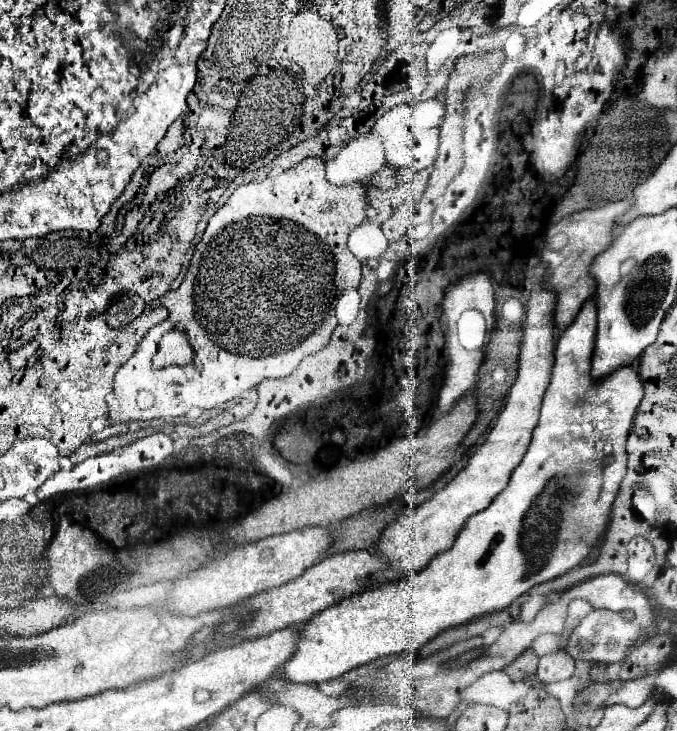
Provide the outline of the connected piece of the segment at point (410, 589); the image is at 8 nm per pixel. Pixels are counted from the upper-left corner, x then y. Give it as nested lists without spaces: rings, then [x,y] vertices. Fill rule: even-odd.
[[[589,300],[575,316],[573,324],[557,338],[553,376],[543,398],[539,424],[533,430],[529,450],[521,464],[513,470],[507,488],[495,496],[489,508],[471,516],[465,528],[459,532],[455,544],[449,550],[437,554],[419,574],[397,582],[385,582],[377,588],[367,588],[365,592],[355,594],[313,616],[301,628],[297,652],[287,664],[283,664],[279,674],[281,678],[291,682],[319,684],[381,656],[417,652],[439,632],[485,614],[507,610],[533,586],[565,574],[589,556],[601,534],[607,530],[613,500],[627,472],[625,442],[637,406],[643,398],[643,380],[639,378],[635,366],[619,368],[599,382],[589,376],[595,324],[595,302]]]

